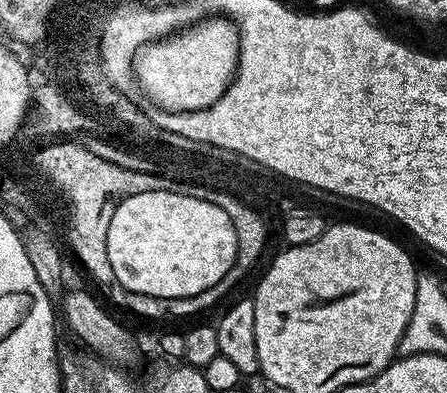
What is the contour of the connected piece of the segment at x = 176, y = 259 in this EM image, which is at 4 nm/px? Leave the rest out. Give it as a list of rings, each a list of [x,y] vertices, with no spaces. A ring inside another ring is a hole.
[[[144,191],[142,195],[129,195],[129,199],[113,211],[113,219],[109,219],[108,253],[109,267],[113,267],[126,292],[165,301],[201,295],[224,279],[235,263],[237,236],[229,215],[216,203],[193,199],[193,195],[177,195],[173,191]]]

